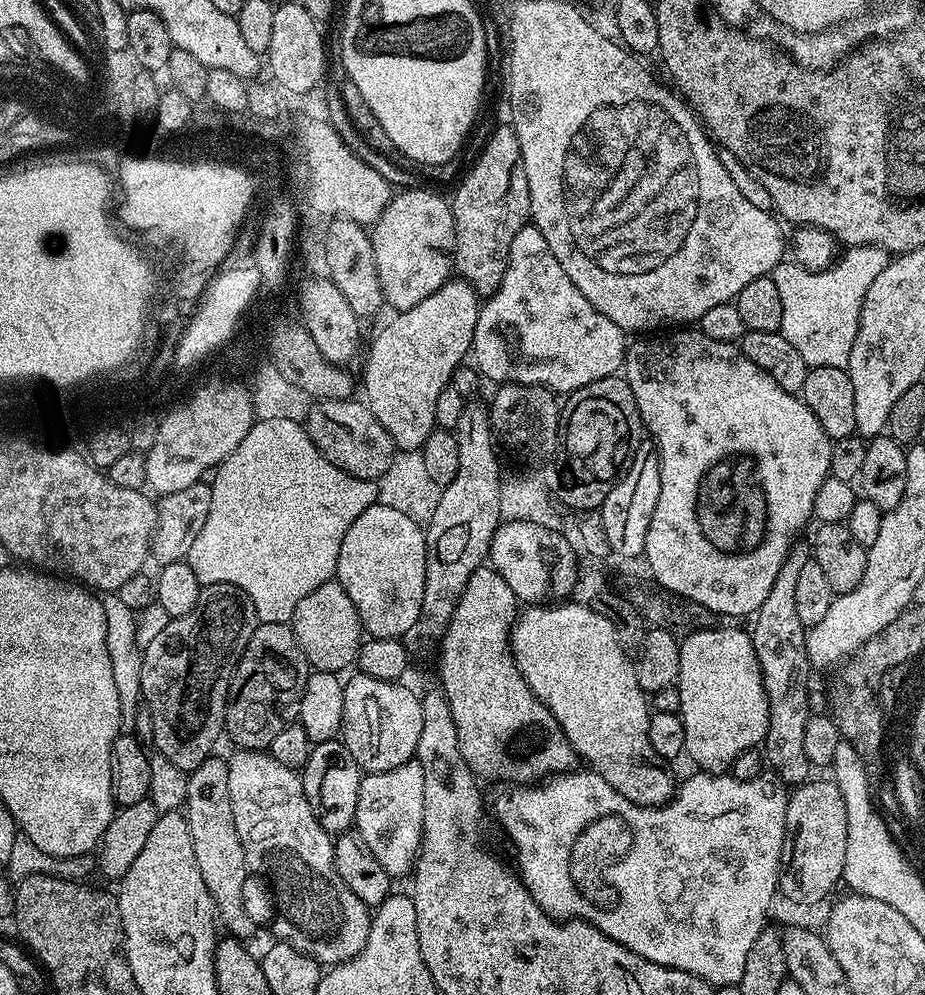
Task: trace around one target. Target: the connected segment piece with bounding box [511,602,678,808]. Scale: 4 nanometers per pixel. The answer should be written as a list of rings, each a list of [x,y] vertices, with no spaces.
[[[544,602],[539,606],[525,607],[525,612],[523,609],[517,615],[516,623],[512,625],[512,657],[516,659],[518,670],[522,674],[522,678],[526,678],[530,690],[548,707],[550,714],[554,714],[558,726],[562,726],[562,730],[566,734],[570,746],[576,751],[577,757],[581,761],[585,760],[588,763],[585,765],[591,771],[598,773],[602,778],[606,778],[606,782],[610,782],[610,786],[614,786],[614,790],[618,790],[618,794],[622,794],[622,798],[630,798],[630,802],[640,804],[643,808],[658,808],[660,805],[668,803],[675,796],[678,784],[677,781],[672,781],[671,774],[664,769],[667,767],[663,763],[656,761],[657,757],[650,746],[650,730],[648,729],[650,700],[646,693],[638,686],[638,674],[636,673],[633,657],[630,655],[629,649],[622,646],[614,626],[610,626],[610,622],[606,622],[606,618],[602,618],[602,614],[598,614],[587,603],[568,603],[572,602],[556,602],[553,604]]]

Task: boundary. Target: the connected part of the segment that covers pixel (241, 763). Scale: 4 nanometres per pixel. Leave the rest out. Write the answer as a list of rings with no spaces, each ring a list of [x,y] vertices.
[[[236,750],[233,756],[227,757],[228,777],[230,778],[230,806],[234,810],[234,826],[238,830],[238,838],[244,847],[244,857],[248,863],[249,869],[253,873],[256,872],[260,876],[268,879],[268,884],[272,887],[272,892],[276,895],[276,917],[272,920],[272,932],[276,935],[277,941],[294,946],[294,950],[298,950],[302,954],[306,954],[310,958],[314,958],[322,966],[335,966],[337,964],[345,964],[348,960],[353,960],[362,950],[362,946],[366,946],[368,935],[370,934],[370,926],[372,925],[373,913],[362,902],[362,898],[358,898],[358,894],[354,894],[349,886],[346,886],[342,878],[339,877],[338,870],[335,869],[335,846],[333,837],[326,830],[322,830],[322,826],[318,822],[318,818],[314,818],[314,810],[310,810],[310,802],[306,802],[306,794],[304,793],[304,781],[301,773],[290,766],[282,766],[282,762],[278,762],[267,751],[264,750]]]

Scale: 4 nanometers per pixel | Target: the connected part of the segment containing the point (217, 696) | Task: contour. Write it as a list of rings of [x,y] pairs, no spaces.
[[[206,584],[201,587],[198,602],[188,614],[169,619],[166,623],[168,625],[165,628],[163,625],[154,634],[154,642],[143,645],[142,690],[140,691],[140,695],[143,703],[146,705],[146,712],[152,715],[152,736],[156,739],[155,751],[159,755],[170,758],[170,762],[174,762],[174,766],[178,766],[183,772],[189,773],[198,766],[202,766],[202,762],[213,755],[212,747],[219,742],[220,736],[222,740],[222,733],[224,732],[224,707],[228,704],[228,688],[232,685],[232,675],[236,673],[238,662],[242,658],[242,654],[254,634],[257,623],[254,602],[250,602],[250,598],[241,588],[230,586],[229,584]]]

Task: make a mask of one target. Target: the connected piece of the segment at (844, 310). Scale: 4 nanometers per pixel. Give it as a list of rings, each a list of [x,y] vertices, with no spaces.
[[[870,245],[849,247],[831,267],[811,272],[795,262],[781,262],[770,275],[782,297],[781,334],[802,354],[809,368],[834,366],[847,369],[851,347],[859,330],[860,311],[874,278],[888,266],[890,253]]]

